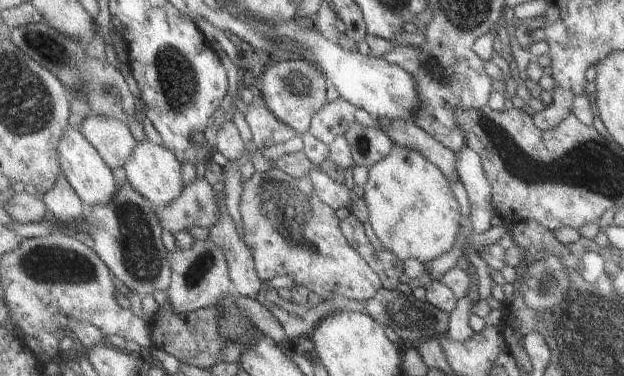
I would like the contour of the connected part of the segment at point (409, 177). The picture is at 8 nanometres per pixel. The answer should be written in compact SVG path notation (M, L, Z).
M395 145L386 158L371 168L363 198L368 206L368 220L372 230L384 248L391 250L403 260L415 258L426 265L456 246L464 216L460 214L460 204L454 196L450 181L443 170L430 162L420 151L398 145Z

